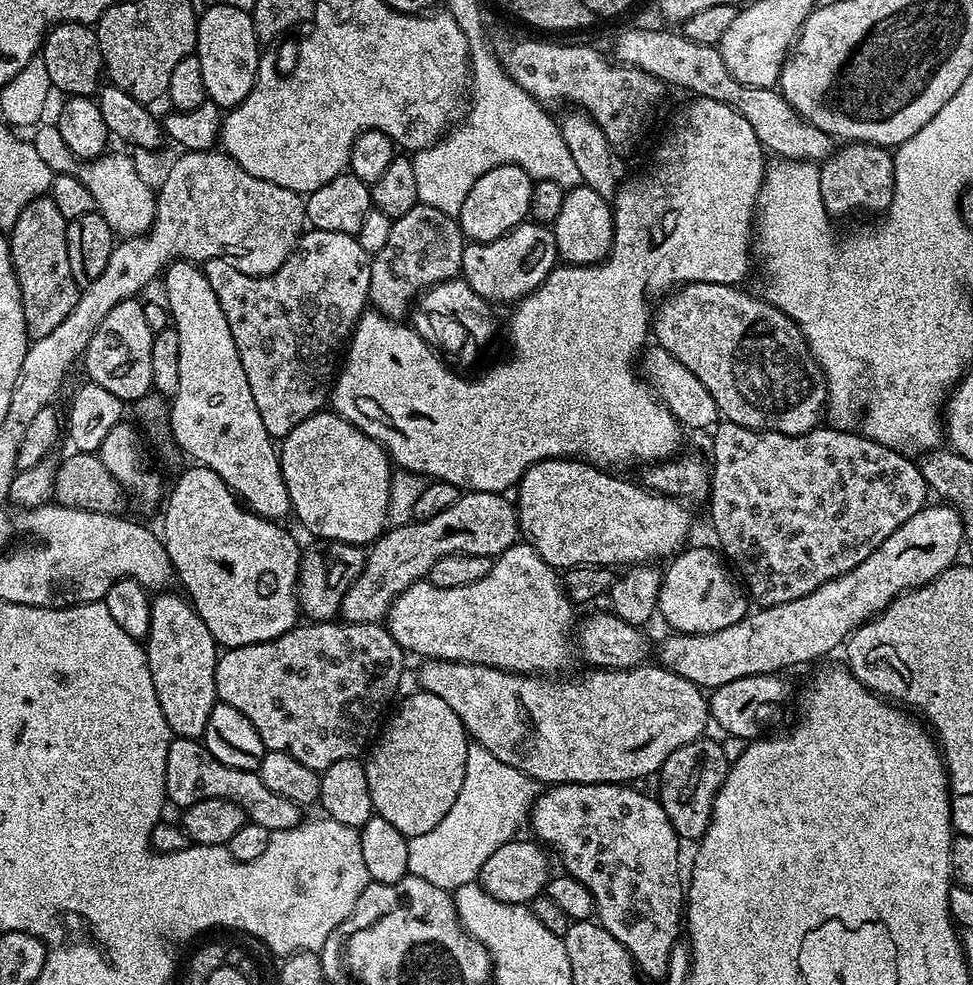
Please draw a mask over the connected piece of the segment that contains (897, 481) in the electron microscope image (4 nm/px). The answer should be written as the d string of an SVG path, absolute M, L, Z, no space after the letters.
M721 419L717 423L712 436L712 460L710 459L710 501L712 500L712 528L716 531L719 551L725 561L734 569L735 575L742 581L747 595L753 605L769 608L782 602L794 602L794 598L802 598L802 594L810 594L810 590L818 590L826 582L854 570L858 562L866 562L902 522L914 518L920 508L925 507L930 496L926 478L922 478L919 463L909 458L903 451L887 448L860 435L855 430L841 430L831 426L817 426L801 436L791 436L781 432L765 432L762 428L747 428L734 422Z

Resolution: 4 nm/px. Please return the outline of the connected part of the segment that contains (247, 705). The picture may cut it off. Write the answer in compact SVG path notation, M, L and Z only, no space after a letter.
M300 622L276 640L221 651L214 670L216 698L221 704L234 706L234 710L242 710L254 722L254 730L258 730L258 738L262 738L267 751L290 754L302 766L321 773L326 766L342 762L342 758L357 759L359 752L369 747L376 719L385 715L388 703L387 708L393 703L392 695L404 672L404 659L404 649L394 642L383 623Z

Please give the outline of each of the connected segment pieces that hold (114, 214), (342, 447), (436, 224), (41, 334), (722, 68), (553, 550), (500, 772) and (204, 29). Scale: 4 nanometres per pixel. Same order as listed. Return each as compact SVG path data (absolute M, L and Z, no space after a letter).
M52 122L41 123L32 134L30 142L34 146L34 150L38 150L42 162L46 162L46 166L50 166L52 173L61 172L76 176L82 182L82 186L89 188L90 194L94 194L96 211L102 214L102 218L106 218L106 222L117 237L143 236L151 228L156 217L156 192L153 185L151 188L140 177L140 172L132 165L130 157L105 154L96 157L95 160L81 162L76 159L70 146L66 146L66 142L62 142L62 134L58 134L55 123Z
M321 410L306 418L306 422L298 422L298 426L294 426L294 430L283 437L278 451L292 512L312 538L371 546L379 536L384 535L389 527L388 503L394 465L378 441L362 434L362 430L358 430L335 412Z
M416 204L414 210L392 222L386 246L372 256L368 291L371 307L387 318L407 317L424 289L443 280L455 280L461 275L465 243L466 237L460 231L457 217L442 214L442 210L434 210L434 206Z
M51 195L37 196L18 214L18 222L10 230L12 265L22 294L22 314L26 318L32 340L46 338L74 310L82 291L70 274L70 258L66 254L68 221L62 218Z
M628 28L616 40L615 59L629 68L637 68L654 78L658 78L665 86L672 84L676 88L685 88L696 98L722 102L730 106L746 122L754 134L758 134L758 142L764 147L765 153L782 160L807 160L823 162L834 151L833 137L827 136L818 126L805 120L796 112L795 106L786 102L786 98L776 88L762 86L746 86L738 82L726 70L726 62L722 62L719 47L702 42L694 42L679 31L647 32L644 28Z
M561 458L543 460L530 466L520 480L514 492L520 536L531 548L538 550L538 554L542 554L551 568L569 570L580 565L631 566L660 562L656 560L677 555L689 543L692 516L679 499L663 496L661 492L653 492L639 483L631 484L608 472L611 471L582 460Z
M475 742L469 743L464 782L450 811L430 832L412 837L408 841L407 866L409 875L423 878L431 885L438 886L439 889L446 889L449 892L473 883L479 877L481 867L487 858L490 858L490 855L494 854L506 841L513 839L519 833L517 830L523 822L525 825L529 819L532 804L539 792L540 786L528 775L506 765L506 762L499 761L482 745Z
M212 2L196 22L195 56L202 65L202 78L211 103L222 110L236 108L250 94L262 57L262 42L256 37L252 13L247 8Z

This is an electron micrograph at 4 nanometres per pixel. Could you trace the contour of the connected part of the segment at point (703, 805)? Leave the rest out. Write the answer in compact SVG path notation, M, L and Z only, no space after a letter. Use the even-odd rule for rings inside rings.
M701 738L694 742L686 742L686 746L678 746L670 758L660 767L658 781L660 792L658 799L662 810L666 810L666 818L670 818L670 826L674 826L681 841L700 841L710 826L714 798L722 786L730 767L730 756L716 740Z

